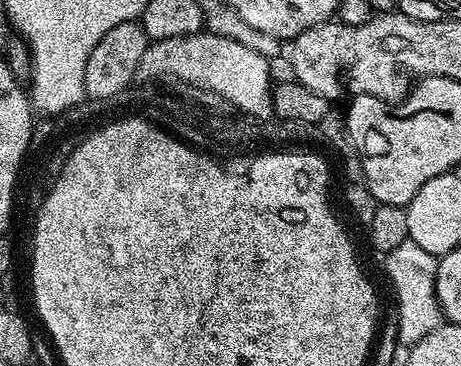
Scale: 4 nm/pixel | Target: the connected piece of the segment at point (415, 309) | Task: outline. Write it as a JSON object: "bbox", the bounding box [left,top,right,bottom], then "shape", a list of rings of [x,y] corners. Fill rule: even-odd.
{"bbox":[384,240,442,346],"shape":[[[413,240],[402,242],[394,250],[390,250],[384,257],[384,268],[388,271],[388,280],[396,291],[397,334],[399,343],[404,346],[416,344],[430,330],[434,330],[442,323],[440,303],[436,297],[436,265],[437,257],[430,255],[422,246],[418,246]]]}

